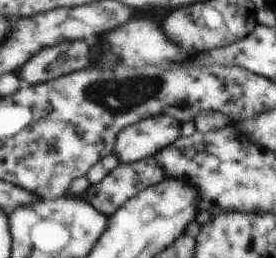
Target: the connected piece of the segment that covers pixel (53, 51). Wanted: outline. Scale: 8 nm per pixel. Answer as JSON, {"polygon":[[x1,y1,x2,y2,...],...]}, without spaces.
{"polygon":[[61,41,34,55,17,74,30,85,51,82,65,74,84,70,91,65,91,43,88,41]]}

